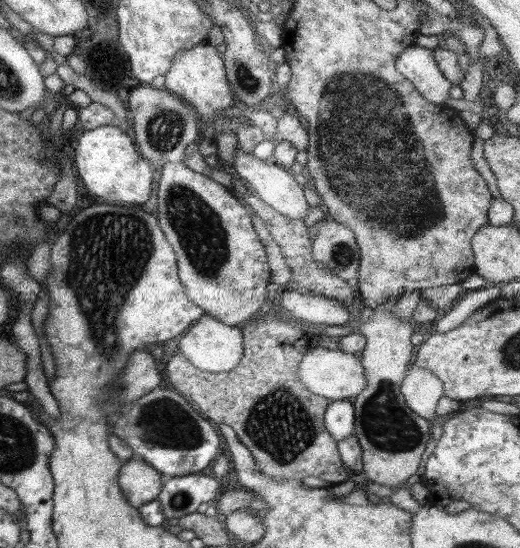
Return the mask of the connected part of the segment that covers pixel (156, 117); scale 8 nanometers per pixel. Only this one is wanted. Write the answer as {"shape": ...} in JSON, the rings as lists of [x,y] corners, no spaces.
{"shape":[[[148,83],[140,84],[140,88],[132,90],[127,100],[128,114],[132,116],[133,141],[142,158],[148,162],[182,163],[184,150],[190,142],[201,139],[201,133],[197,127],[198,120],[195,110],[177,95],[168,90],[152,88]]]}

